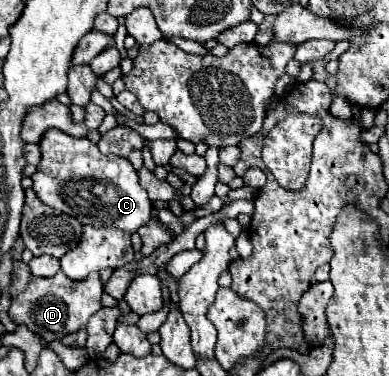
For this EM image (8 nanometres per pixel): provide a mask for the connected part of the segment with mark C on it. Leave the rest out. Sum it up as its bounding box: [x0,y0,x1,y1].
[31,129,153,233]

